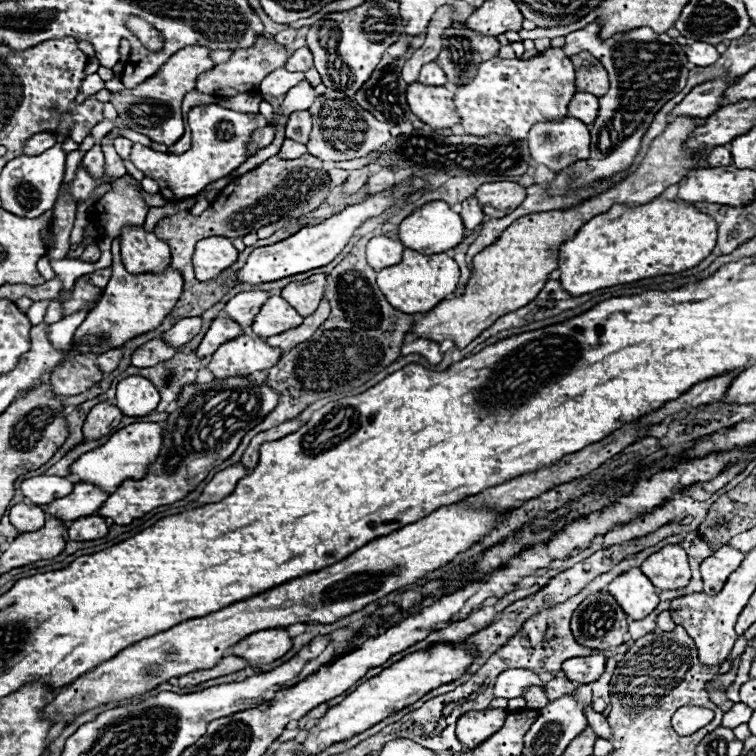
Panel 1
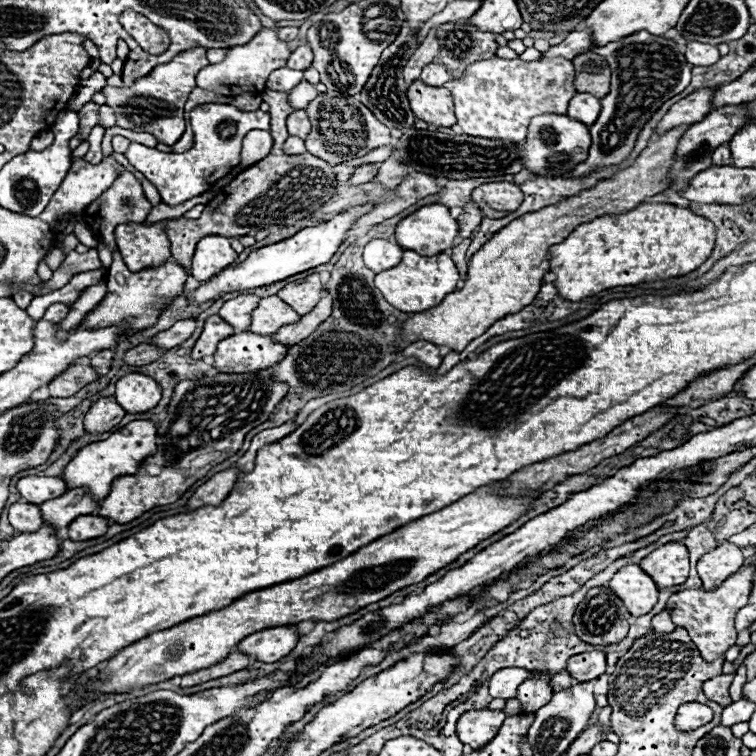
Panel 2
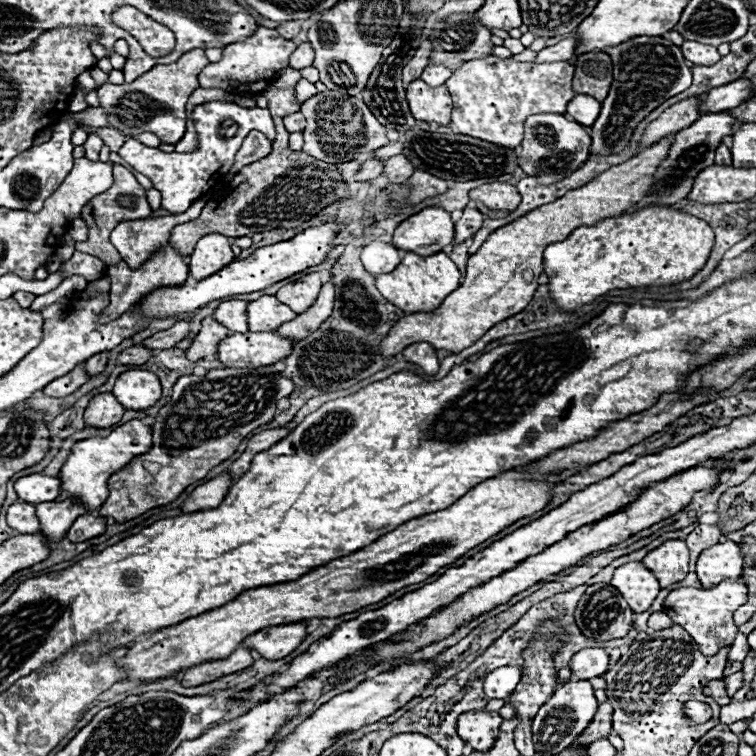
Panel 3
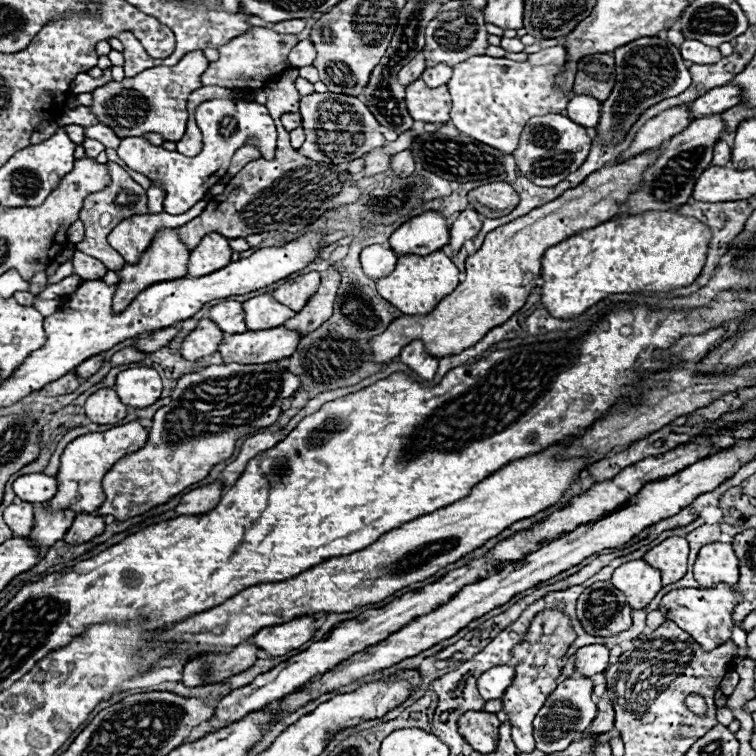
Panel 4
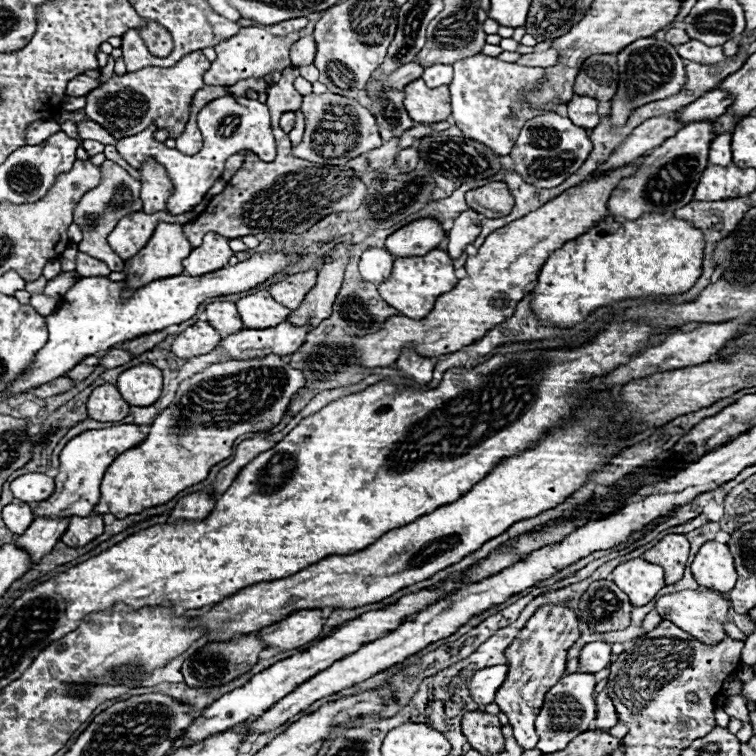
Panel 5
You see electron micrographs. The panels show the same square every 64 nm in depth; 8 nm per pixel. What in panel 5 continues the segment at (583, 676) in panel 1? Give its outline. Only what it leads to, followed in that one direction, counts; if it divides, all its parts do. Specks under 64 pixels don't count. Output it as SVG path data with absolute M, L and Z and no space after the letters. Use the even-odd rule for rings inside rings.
M590 642L580 650L580 672L598 672L610 664L610 644Z

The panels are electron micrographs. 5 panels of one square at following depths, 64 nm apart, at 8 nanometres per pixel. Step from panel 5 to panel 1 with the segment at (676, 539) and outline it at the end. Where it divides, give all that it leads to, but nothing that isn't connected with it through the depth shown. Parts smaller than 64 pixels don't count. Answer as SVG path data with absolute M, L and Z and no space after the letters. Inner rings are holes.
M680 544L664 546L656 554L648 556L640 570L658 590L678 590L690 582L688 556Z

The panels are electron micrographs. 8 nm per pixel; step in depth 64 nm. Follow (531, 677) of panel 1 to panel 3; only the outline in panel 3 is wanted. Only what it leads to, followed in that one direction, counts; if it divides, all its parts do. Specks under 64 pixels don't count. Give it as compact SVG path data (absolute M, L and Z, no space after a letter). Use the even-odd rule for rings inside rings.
M502 666L492 670L484 678L484 692L488 698L500 698L506 700L510 692L514 692L516 684L520 682L520 668L518 666Z

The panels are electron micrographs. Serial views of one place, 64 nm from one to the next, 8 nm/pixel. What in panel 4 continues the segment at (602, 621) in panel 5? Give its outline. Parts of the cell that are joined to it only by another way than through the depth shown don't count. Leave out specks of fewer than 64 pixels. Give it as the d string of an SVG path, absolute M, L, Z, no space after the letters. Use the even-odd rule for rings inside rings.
M594 582L578 598L578 620L592 636L616 636L632 626L632 608L626 596L610 582Z

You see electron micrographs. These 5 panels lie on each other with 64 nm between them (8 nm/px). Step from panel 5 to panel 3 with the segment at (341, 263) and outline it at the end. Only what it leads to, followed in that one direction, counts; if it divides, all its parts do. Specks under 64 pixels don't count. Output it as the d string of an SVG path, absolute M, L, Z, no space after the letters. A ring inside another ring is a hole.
M324 284L318 300L314 302L314 306L310 306L304 314L298 314L292 322L286 322L278 328L280 336L288 336L290 340L298 342L304 340L306 336L310 336L310 332L314 332L324 320L330 318L332 314L332 304L334 304L334 288L332 284Z

